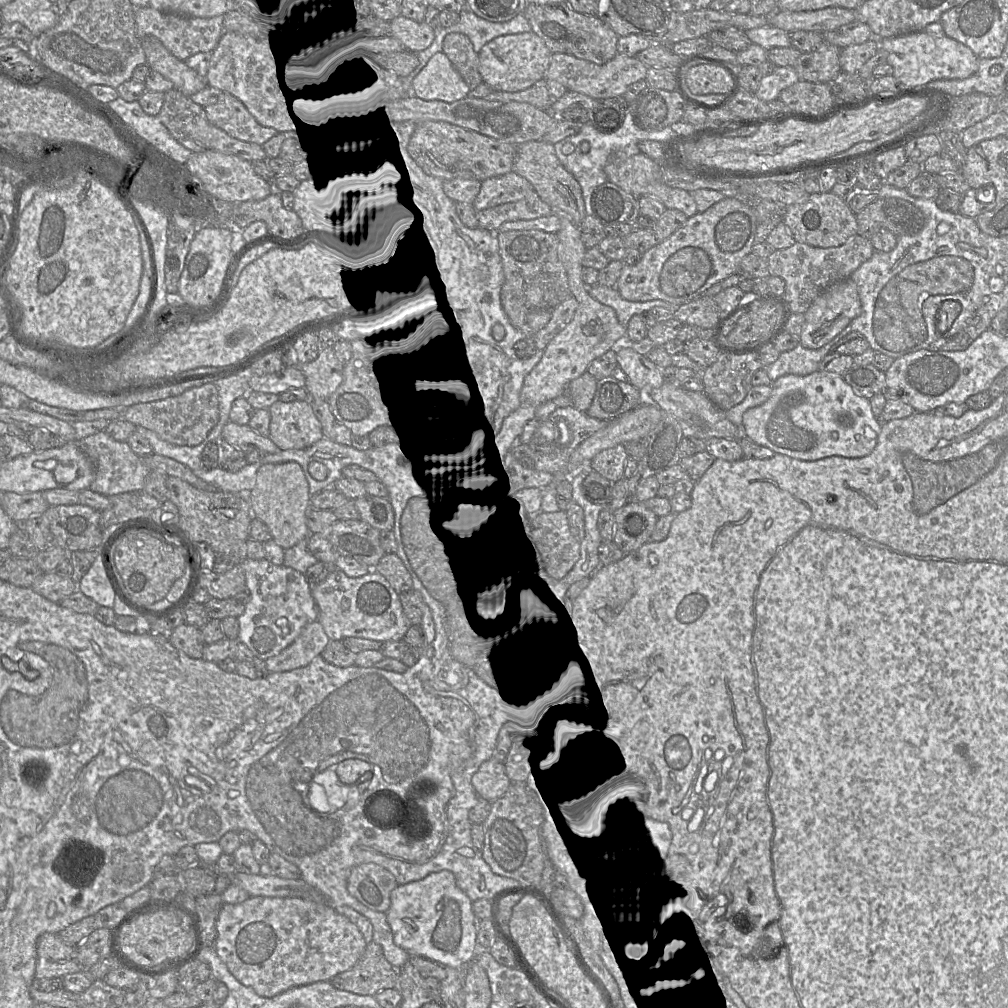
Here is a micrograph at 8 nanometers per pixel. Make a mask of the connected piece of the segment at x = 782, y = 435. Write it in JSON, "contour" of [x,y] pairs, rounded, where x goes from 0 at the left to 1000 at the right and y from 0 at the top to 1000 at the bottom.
{"contour":[[[811,367],[797,373],[781,371],[767,378],[764,394],[737,411],[736,431],[769,449],[807,457],[828,451],[842,454],[861,451],[869,442],[874,422],[875,417],[865,409],[863,397],[848,389],[835,372]]]}

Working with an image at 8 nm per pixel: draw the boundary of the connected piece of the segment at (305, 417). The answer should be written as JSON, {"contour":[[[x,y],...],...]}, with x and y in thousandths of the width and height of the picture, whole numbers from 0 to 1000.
{"contour":[[[277,396],[268,403],[267,409],[269,413],[267,435],[278,446],[304,445],[321,434],[308,397],[281,399]]]}

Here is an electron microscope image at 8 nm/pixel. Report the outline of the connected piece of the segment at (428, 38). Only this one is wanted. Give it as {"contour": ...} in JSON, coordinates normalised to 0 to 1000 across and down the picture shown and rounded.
{"contour":[[[396,15],[386,21],[384,35],[391,37],[399,48],[415,53],[429,44],[432,30],[421,21],[413,22]]]}

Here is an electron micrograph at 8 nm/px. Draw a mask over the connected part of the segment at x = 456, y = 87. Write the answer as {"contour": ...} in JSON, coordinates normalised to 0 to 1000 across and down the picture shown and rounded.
{"contour":[[[438,51],[424,61],[408,82],[409,94],[422,100],[447,102],[463,96],[465,91],[463,82]]]}

